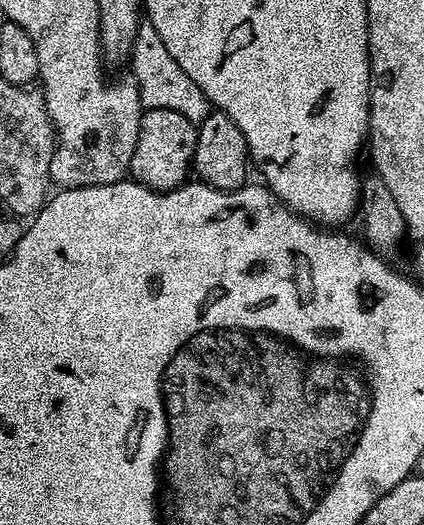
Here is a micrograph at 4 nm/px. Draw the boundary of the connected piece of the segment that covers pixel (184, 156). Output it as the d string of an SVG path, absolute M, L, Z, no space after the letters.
M174 109L145 110L140 117L138 145L134 149L130 168L131 178L151 191L172 191L180 186L190 175L197 130L197 124L182 117L182 113L174 113Z

